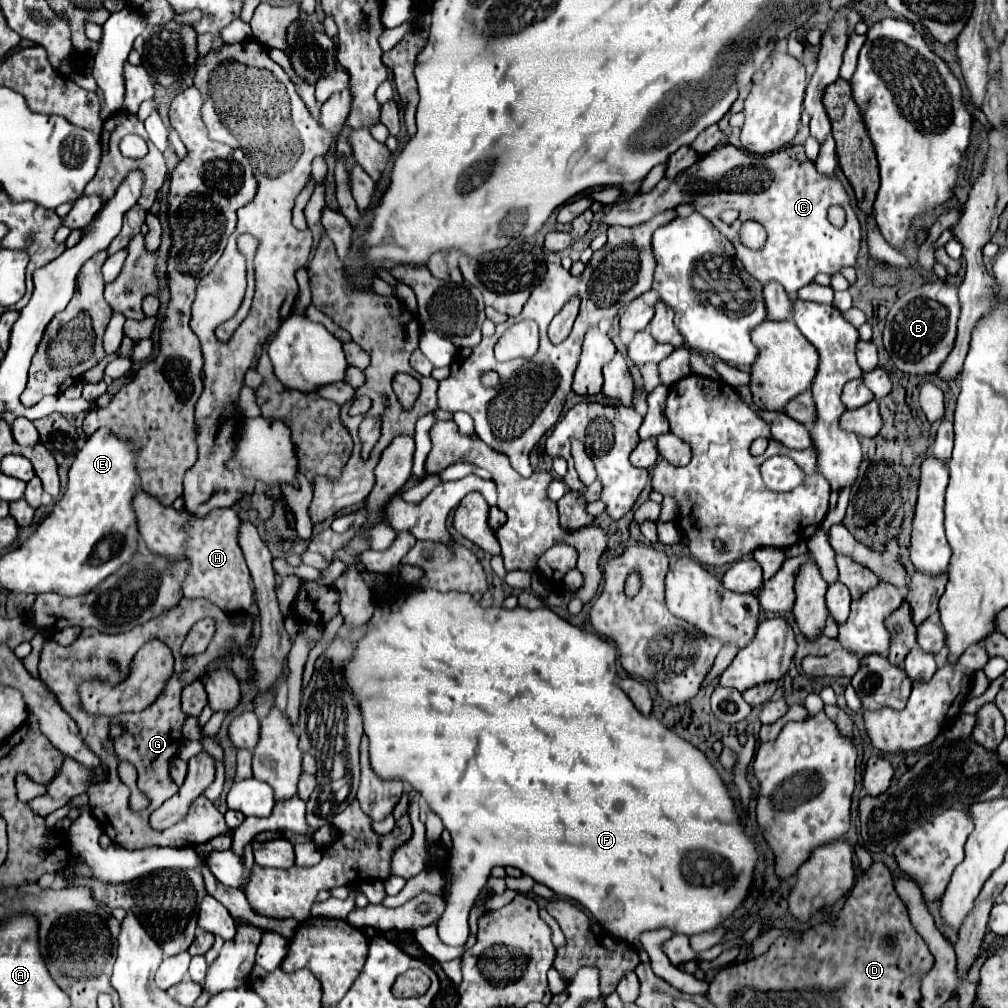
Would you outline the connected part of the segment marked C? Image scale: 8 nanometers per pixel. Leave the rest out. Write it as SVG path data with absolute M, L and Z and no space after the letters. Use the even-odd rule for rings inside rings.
M723 145L701 157L689 171L681 171L673 179L661 179L651 191L635 193L625 201L617 201L605 211L603 225L637 227L651 217L673 209L683 203L695 203L697 211L713 221L713 225L735 245L735 255L745 269L759 281L777 281L783 289L795 297L801 287L813 281L817 273L835 275L845 265L855 265L855 257L861 245L861 225L855 211L849 205L849 197L839 179L823 179L815 171L815 165L805 157L803 145L783 147L773 153L747 153L733 145ZM839 205L847 213L843 229L835 229L827 221L829 207ZM737 209L739 219L731 225L721 221L721 213ZM745 221L757 221L767 231L767 243L763 249L749 249L739 239L739 229Z

